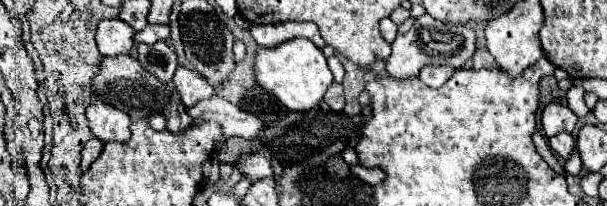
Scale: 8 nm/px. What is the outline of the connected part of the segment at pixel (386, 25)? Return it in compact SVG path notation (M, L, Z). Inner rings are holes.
M384 18L384 20L380 22L380 32L382 32L384 40L392 44L394 38L396 38L396 24L394 24L390 18Z

